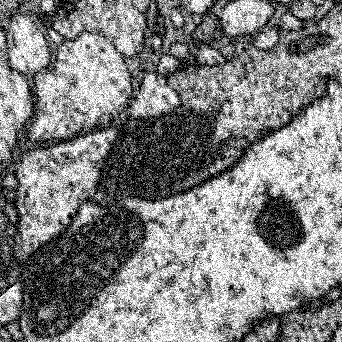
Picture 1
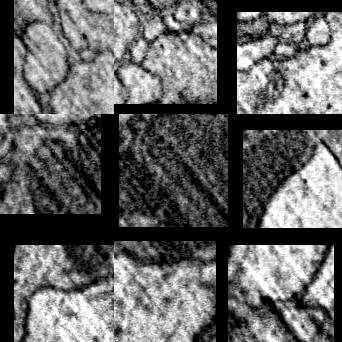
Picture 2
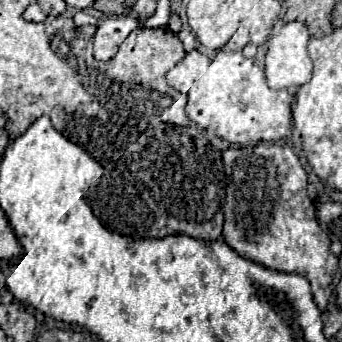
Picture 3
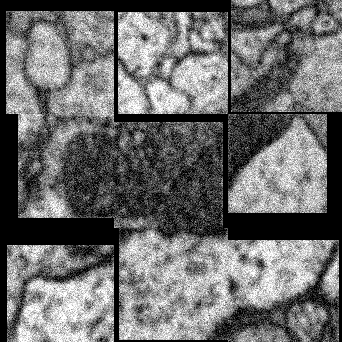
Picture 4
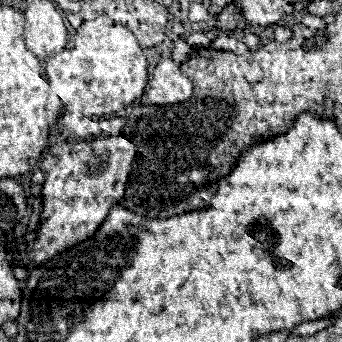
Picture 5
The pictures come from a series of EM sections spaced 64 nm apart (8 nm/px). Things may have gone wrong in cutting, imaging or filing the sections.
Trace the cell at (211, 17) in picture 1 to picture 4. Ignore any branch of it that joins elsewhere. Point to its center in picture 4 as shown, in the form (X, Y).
(258, 15)

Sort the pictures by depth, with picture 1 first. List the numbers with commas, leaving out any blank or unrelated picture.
1, 5, 3, 4, 2

